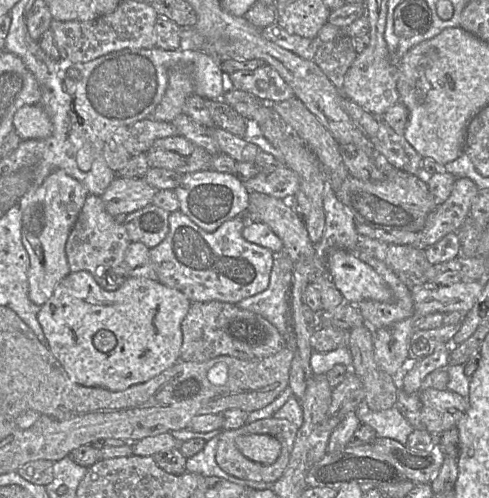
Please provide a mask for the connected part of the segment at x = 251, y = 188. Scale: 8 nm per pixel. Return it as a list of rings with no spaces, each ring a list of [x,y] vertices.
[[[286,165],[261,168],[253,178],[243,183],[249,192],[259,192],[275,198],[293,200],[299,190],[298,175]]]

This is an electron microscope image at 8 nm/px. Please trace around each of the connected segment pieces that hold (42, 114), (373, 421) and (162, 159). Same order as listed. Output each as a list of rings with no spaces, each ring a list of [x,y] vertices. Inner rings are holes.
[[[40,104],[18,109],[13,117],[13,126],[21,140],[45,139],[53,131],[52,122]]]
[[[364,406],[356,410],[360,423],[371,426],[378,437],[392,438],[403,445],[407,444],[408,436],[414,428],[393,406],[384,411],[374,412]]]
[[[183,136],[157,139],[146,152],[150,168],[188,174],[211,170],[213,155]]]

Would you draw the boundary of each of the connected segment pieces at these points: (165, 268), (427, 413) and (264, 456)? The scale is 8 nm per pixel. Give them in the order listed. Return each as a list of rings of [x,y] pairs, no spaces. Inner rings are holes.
[[[181,211],[171,212],[167,236],[149,251],[151,265],[158,281],[182,292],[191,302],[221,301],[237,304],[247,297],[263,292],[269,285],[275,254],[243,238],[242,231],[247,222],[243,216],[238,216],[225,221],[214,232],[206,232]]]
[[[428,388],[420,389],[418,394],[422,403],[422,426],[435,437],[457,427],[469,408],[468,398],[450,390]]]
[[[248,434],[235,440],[239,451],[248,459],[263,465],[273,464],[279,457],[281,445],[269,434]]]

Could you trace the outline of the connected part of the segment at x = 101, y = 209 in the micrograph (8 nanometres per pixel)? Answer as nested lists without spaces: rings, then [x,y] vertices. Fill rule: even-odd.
[[[88,194],[66,241],[69,269],[71,272],[87,271],[102,289],[115,291],[126,278],[116,274],[114,268],[123,261],[130,243],[125,227],[106,211],[101,197]]]

